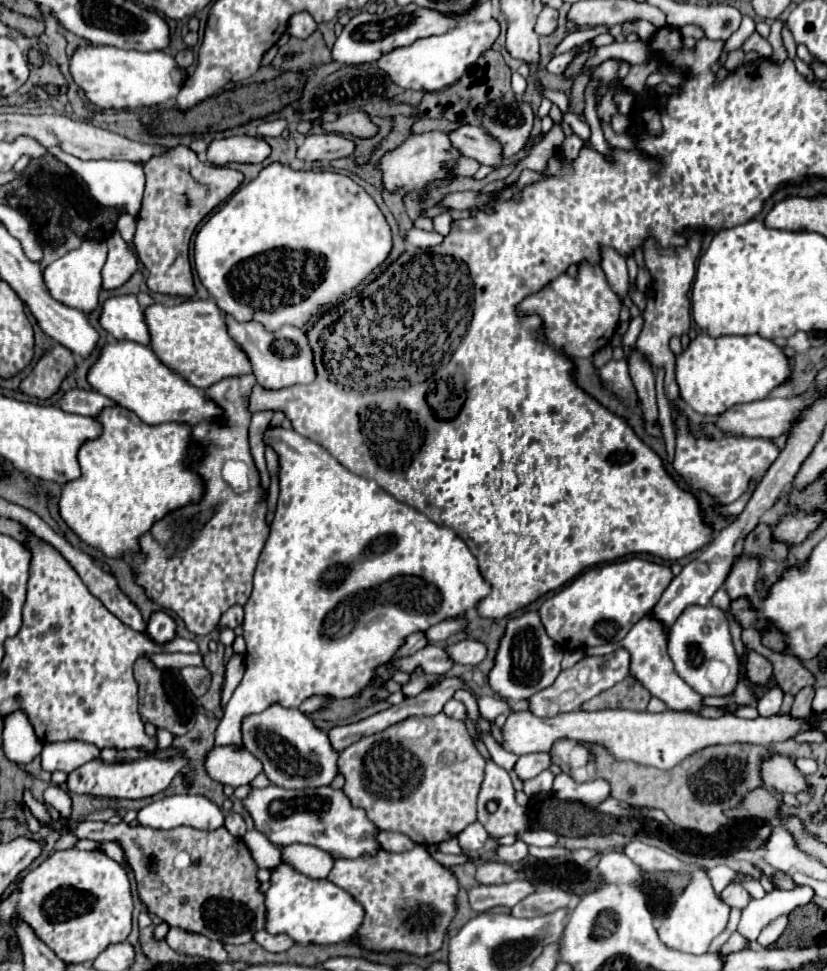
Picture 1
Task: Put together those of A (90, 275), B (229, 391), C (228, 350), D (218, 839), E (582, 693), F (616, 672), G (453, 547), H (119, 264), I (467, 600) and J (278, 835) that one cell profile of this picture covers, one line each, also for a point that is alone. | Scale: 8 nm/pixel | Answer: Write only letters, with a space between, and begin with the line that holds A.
A
B
C
D
E F
G I
H
J

